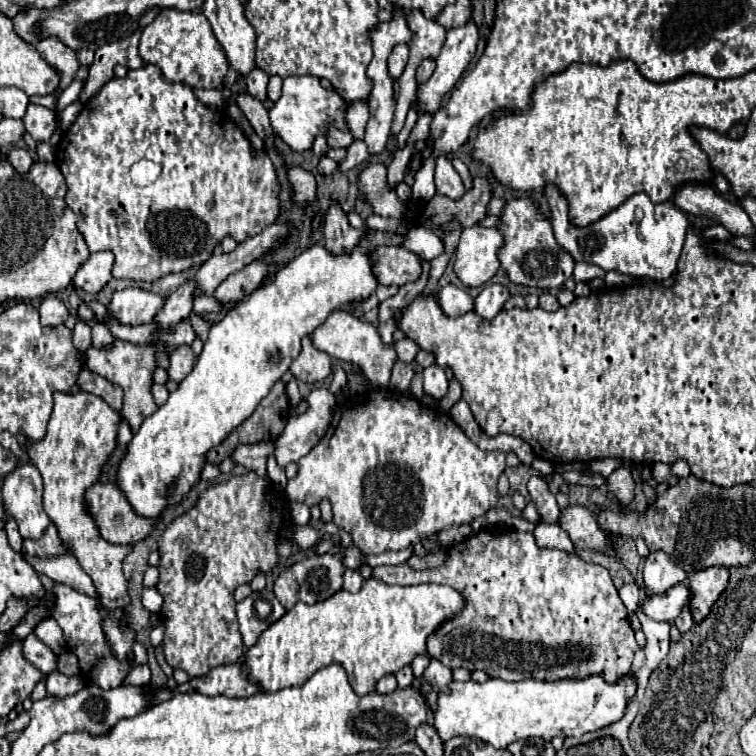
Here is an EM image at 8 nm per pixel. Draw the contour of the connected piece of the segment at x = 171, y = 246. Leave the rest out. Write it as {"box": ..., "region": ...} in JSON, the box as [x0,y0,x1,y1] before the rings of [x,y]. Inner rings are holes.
{"box":[56,65,278,281],"region":[[[146,65],[136,71],[128,71],[126,77],[114,77],[110,79],[98,95],[94,95],[90,101],[84,103],[84,109],[80,111],[76,123],[62,133],[62,139],[56,147],[56,165],[66,177],[68,193],[66,203],[68,207],[80,215],[78,229],[86,239],[86,245],[92,253],[96,251],[112,251],[116,255],[114,261],[114,277],[118,279],[144,279],[144,281],[156,281],[166,273],[178,273],[192,265],[202,265],[212,257],[214,247],[226,237],[232,235],[238,243],[262,233],[274,219],[278,217],[278,177],[274,171],[274,165],[266,153],[254,155],[250,149],[250,143],[246,135],[234,127],[234,121],[224,111],[212,111],[206,105],[202,105],[190,87],[182,83],[168,83],[162,79],[158,67]]]}

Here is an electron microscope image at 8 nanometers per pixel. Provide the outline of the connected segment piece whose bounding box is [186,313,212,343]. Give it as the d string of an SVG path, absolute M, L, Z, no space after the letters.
M190 313L190 315L186 317L186 321L192 325L194 333L196 333L204 343L208 338L208 329L210 329L210 325L212 325L212 323L210 323L204 315L200 315L200 313Z

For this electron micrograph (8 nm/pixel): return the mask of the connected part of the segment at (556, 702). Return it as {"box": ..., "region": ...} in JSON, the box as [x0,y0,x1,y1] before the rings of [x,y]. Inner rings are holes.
{"box":[434,673,634,749],"region":[[[634,673],[618,677],[616,683],[608,683],[602,675],[586,675],[582,679],[564,677],[558,681],[452,681],[450,693],[438,695],[434,727],[442,741],[448,741],[456,735],[470,735],[496,749],[506,749],[510,743],[528,737],[542,737],[544,741],[552,741],[554,737],[582,737],[588,731],[598,731],[622,719],[634,693]]]}

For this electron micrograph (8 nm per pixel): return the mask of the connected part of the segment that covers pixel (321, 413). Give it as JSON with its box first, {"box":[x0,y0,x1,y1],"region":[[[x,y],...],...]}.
{"box":[276,389,334,467],"region":[[[314,389],[306,397],[308,409],[302,415],[290,417],[282,435],[276,439],[276,459],[278,465],[286,467],[292,461],[304,457],[330,427],[334,415],[334,395],[328,389]]]}

